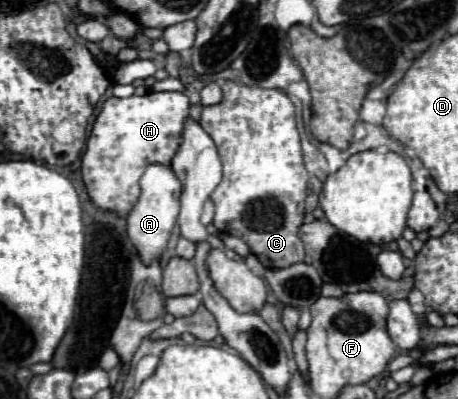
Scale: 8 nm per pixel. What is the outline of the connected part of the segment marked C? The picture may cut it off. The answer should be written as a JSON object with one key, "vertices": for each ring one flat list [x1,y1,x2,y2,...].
{"vertices":[[223,81,221,91,223,99,217,105,205,107,201,115,201,127,215,141,219,159,223,163,223,179,211,193,211,201,215,203,213,225,221,233,243,239,251,253,257,255,257,259,269,269,283,269,291,263,299,263,305,257,303,241,299,239,299,227,305,217,303,203,307,197,309,173,303,165,301,139,295,123,295,105,279,89,247,87,239,81]]}

